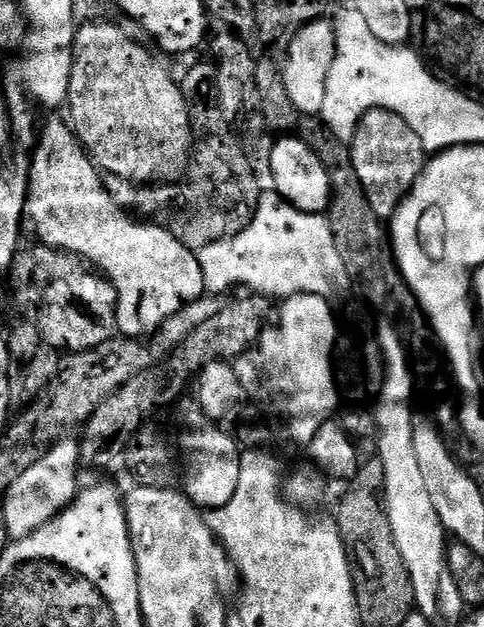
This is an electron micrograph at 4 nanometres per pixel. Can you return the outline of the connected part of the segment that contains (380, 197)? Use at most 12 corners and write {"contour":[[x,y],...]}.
{"contour":[[375,108],[350,142],[354,170],[381,218],[424,169],[422,138]]}

